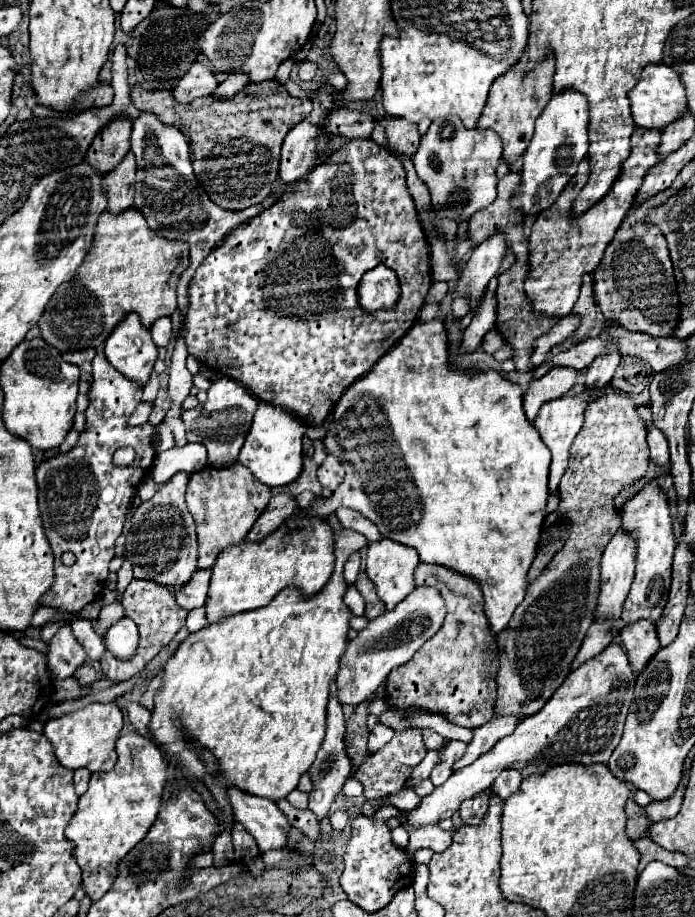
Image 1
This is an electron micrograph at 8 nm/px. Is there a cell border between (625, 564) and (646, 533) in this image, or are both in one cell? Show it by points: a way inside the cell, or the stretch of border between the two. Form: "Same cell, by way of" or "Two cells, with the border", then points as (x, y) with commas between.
Two cells, with the border (620, 527), (636, 536), (636, 570), (631, 589), (621, 608), (621, 619)

